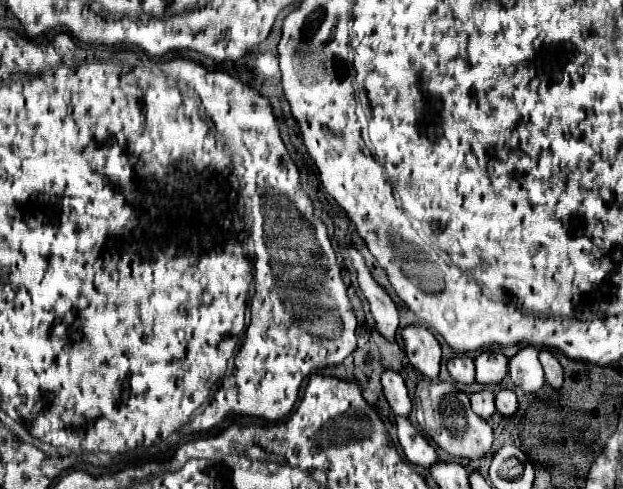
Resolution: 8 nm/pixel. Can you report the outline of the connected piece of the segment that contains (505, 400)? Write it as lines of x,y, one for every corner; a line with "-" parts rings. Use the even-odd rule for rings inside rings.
500,389
496,393
496,411
506,415
506,417
512,417
518,409
518,399
516,399
516,393
510,391
510,389

